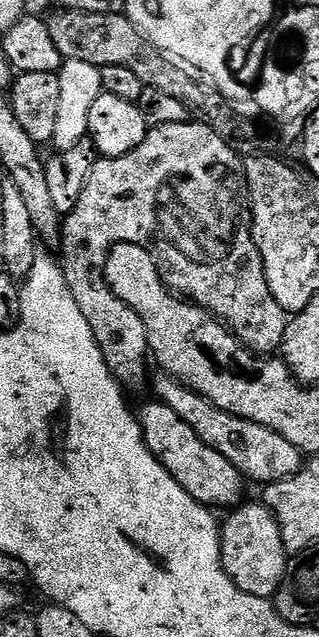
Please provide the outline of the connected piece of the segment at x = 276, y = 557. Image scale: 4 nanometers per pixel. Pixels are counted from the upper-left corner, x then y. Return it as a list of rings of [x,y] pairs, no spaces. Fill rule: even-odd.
[[[258,500],[248,502],[231,509],[226,514],[230,514],[226,522],[224,518],[221,523],[222,566],[231,581],[244,592],[273,599],[274,593],[284,580],[288,555],[284,548],[284,540],[280,536],[280,528],[269,508]]]

